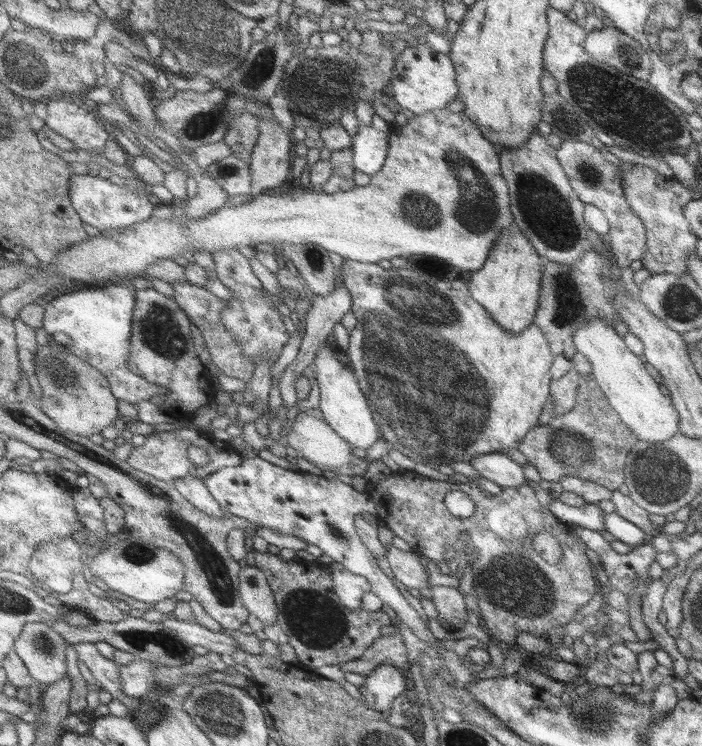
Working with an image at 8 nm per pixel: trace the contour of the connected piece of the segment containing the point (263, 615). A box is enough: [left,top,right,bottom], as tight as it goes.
[241,566,280,626]

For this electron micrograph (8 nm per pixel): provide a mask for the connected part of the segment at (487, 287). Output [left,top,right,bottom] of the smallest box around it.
[467,224,544,333]

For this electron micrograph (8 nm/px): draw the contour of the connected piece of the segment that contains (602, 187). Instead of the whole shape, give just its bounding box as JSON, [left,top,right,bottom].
[556,140,646,269]

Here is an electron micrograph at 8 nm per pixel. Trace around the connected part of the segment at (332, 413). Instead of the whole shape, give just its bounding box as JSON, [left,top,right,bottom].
[314,342,383,450]

